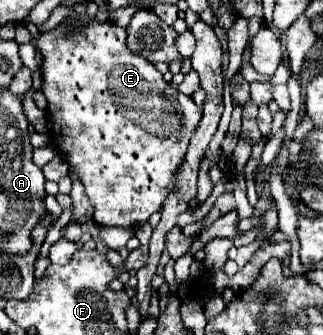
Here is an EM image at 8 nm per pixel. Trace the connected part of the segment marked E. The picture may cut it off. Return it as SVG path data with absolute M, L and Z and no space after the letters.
M86 19L78 29L56 27L36 39L42 51L42 93L48 99L48 113L52 119L52 143L62 151L70 165L70 175L86 189L90 205L94 207L94 223L102 227L132 229L160 211L166 197L176 185L176 169L184 161L188 141L200 123L200 109L192 97L178 93L172 83L164 81L162 73L152 63L134 55L126 47L126 31L114 23L96 23Z

